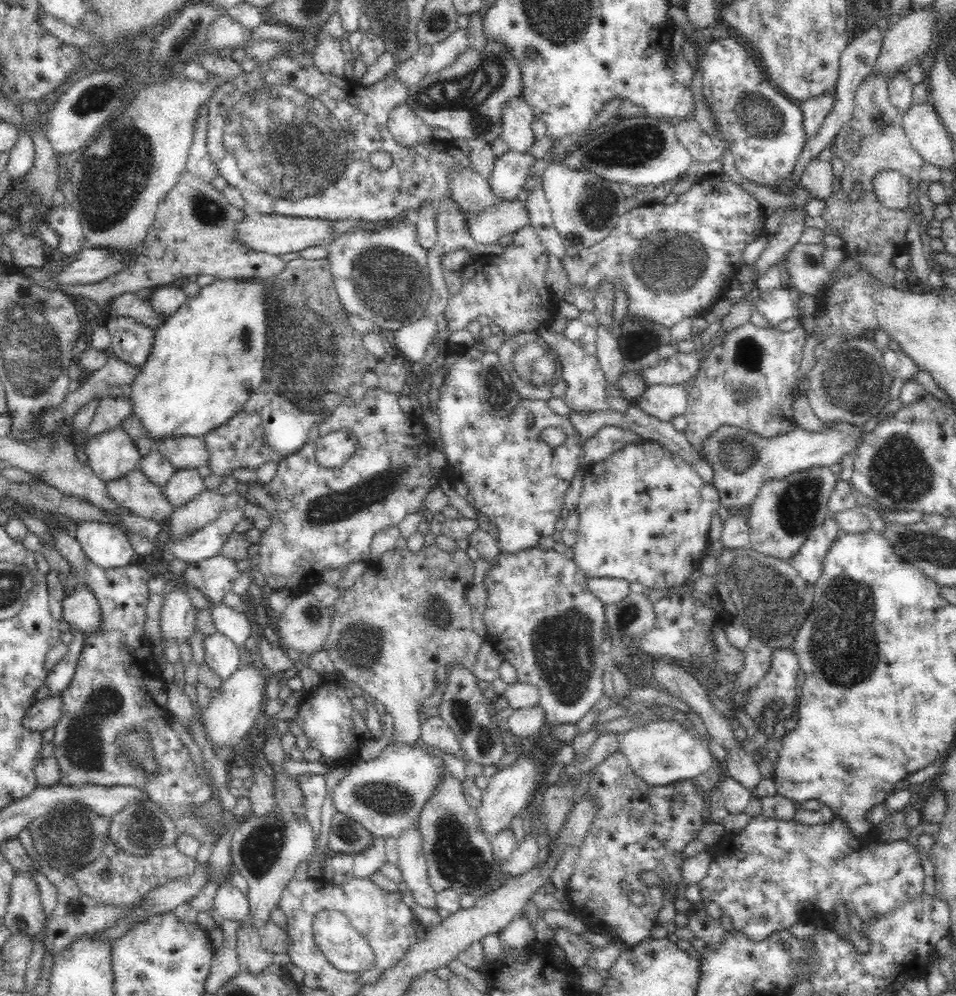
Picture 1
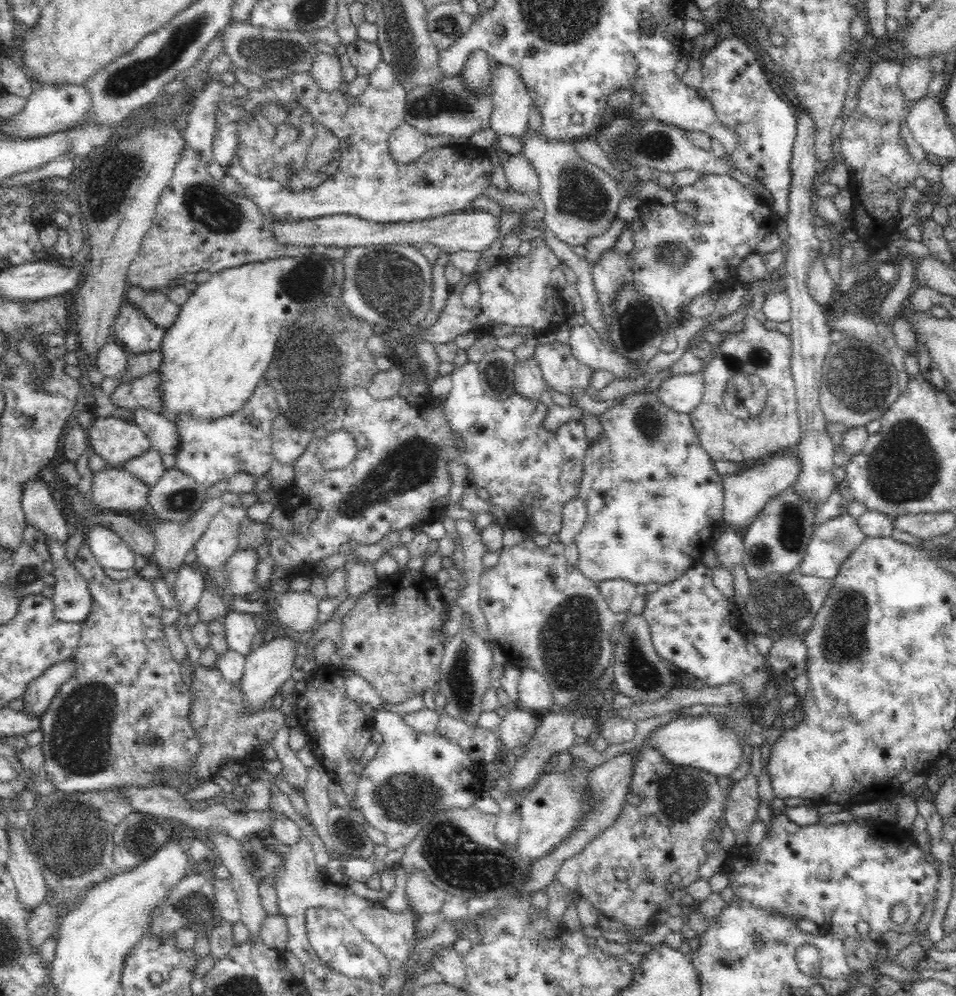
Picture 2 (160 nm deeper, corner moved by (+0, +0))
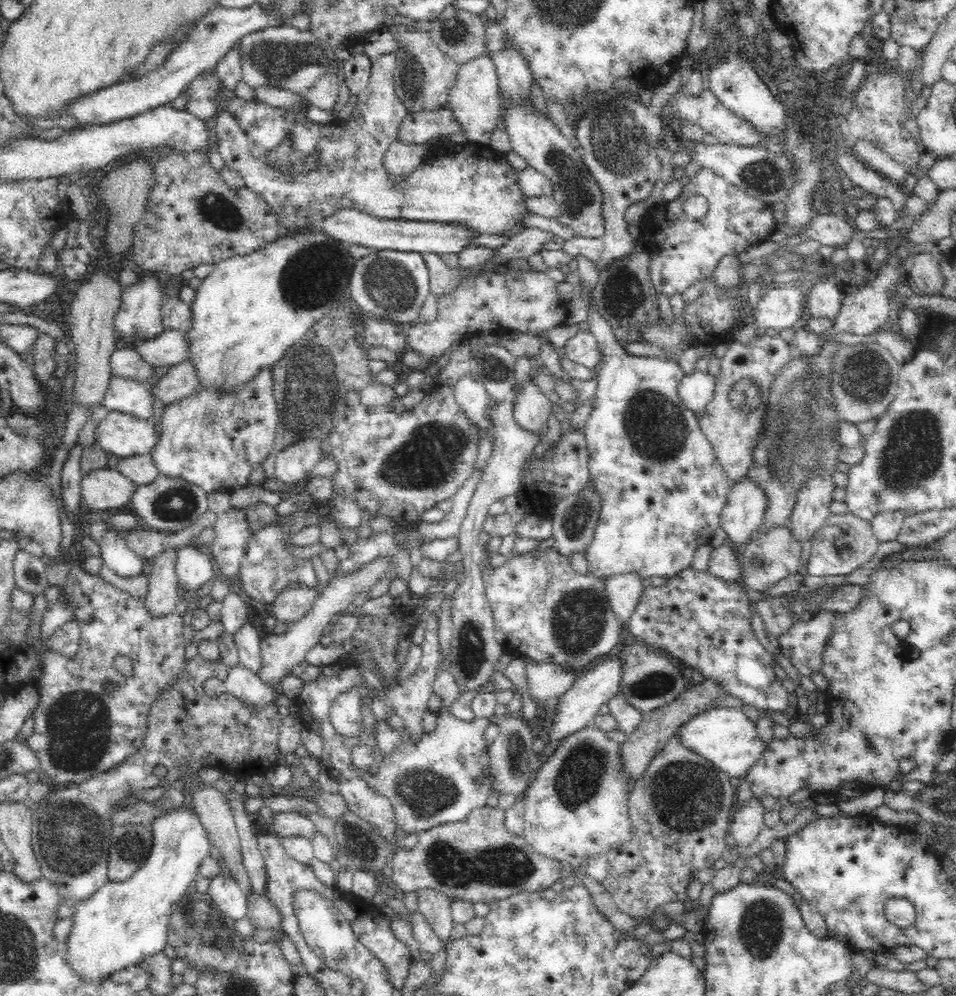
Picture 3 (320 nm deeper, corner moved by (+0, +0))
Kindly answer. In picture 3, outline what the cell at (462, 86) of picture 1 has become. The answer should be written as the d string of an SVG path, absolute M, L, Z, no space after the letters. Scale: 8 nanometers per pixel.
M446 104L437 111L407 113L396 130L396 140L411 146L424 146L432 138L443 138L446 134L456 133L460 133L458 121Z

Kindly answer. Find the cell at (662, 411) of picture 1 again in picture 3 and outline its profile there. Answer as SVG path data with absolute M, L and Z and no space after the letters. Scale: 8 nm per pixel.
M694 370L684 376L679 388L678 397L681 403L696 414L702 414L714 397L716 380L707 372Z

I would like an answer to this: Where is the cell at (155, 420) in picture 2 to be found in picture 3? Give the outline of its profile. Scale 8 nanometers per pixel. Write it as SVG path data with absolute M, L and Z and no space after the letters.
M111 376L103 404L109 411L150 419L154 415L153 404L153 396L144 384L133 379Z

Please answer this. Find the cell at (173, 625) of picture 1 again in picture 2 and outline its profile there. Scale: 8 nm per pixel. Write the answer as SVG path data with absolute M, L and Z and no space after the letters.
M197 563L183 564L175 571L175 600L181 614L188 614L197 608L203 590L208 586L206 571Z

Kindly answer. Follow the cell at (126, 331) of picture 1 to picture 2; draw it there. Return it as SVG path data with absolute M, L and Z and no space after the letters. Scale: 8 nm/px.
M125 301L113 324L115 342L129 354L146 353L160 348L166 329L154 324L137 306Z

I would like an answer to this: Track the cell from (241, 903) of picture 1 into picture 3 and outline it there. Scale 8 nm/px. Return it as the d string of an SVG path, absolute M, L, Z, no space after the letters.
M228 874L212 878L207 890L207 894L212 898L212 906L218 909L218 912L224 912L229 920L246 917L247 896Z

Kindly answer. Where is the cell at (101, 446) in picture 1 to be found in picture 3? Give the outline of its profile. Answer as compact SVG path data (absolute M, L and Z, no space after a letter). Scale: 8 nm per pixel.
M110 411L95 428L95 442L102 450L119 458L148 454L157 442L156 418L142 419L132 414Z

